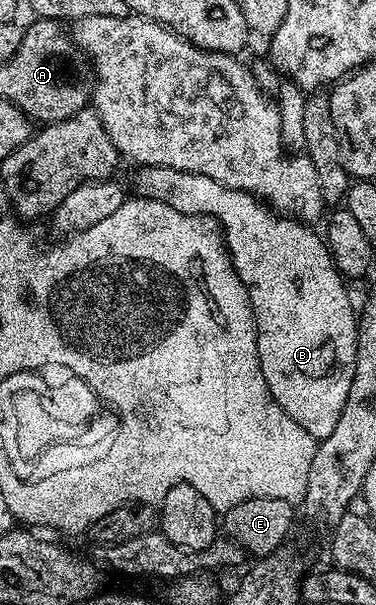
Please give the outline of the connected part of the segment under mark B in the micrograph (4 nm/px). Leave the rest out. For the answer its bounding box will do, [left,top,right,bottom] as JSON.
[135,166,357,441]

